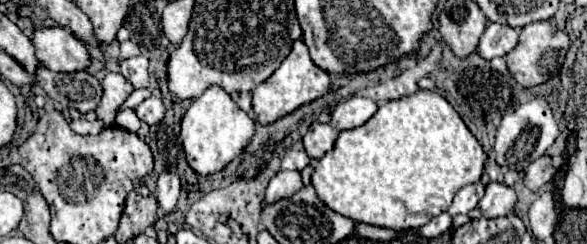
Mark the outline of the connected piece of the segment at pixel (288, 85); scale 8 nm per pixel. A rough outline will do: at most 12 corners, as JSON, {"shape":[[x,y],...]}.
{"shape":[[297,40],[283,64],[253,90],[269,126],[327,94],[331,76]]}

